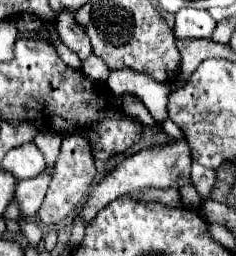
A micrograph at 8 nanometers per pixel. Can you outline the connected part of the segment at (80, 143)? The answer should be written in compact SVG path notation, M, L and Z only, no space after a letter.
M65 136L63 144L61 144L61 154L55 162L55 170L53 170L53 180L51 186L47 190L45 202L39 208L39 218L43 224L47 226L55 226L59 222L63 222L79 204L79 200L87 194L89 184L95 178L95 164L93 164L93 156L89 150L89 142L83 136Z

